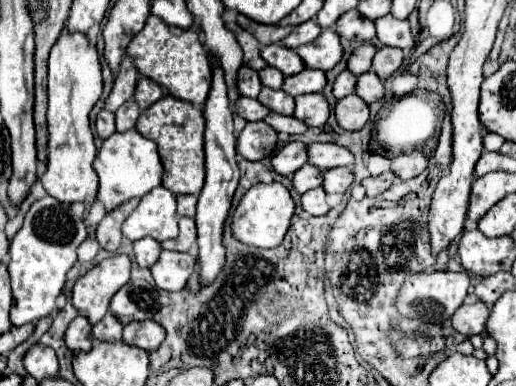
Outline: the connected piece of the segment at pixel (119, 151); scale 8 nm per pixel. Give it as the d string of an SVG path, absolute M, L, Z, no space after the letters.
M129 129L125 133L115 131L109 139L105 139L99 149L99 155L93 161L93 169L99 175L97 201L105 203L107 211L115 209L117 205L131 197L143 197L153 187L161 185L163 175L155 143L151 139L145 139L137 129Z

